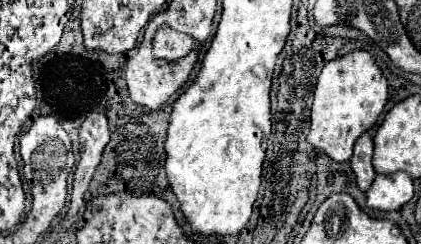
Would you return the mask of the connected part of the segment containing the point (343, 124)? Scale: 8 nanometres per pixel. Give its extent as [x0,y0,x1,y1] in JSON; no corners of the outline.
[307,51,387,161]

